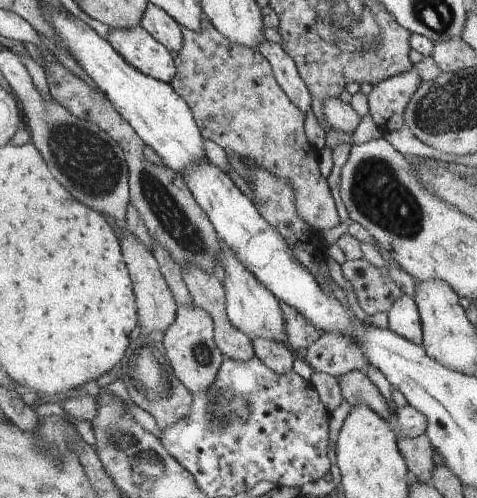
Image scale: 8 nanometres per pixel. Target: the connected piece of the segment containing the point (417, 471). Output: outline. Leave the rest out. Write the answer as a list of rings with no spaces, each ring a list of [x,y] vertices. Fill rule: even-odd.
[[[424,434],[416,438],[398,436],[397,444],[412,478],[430,482],[434,470],[434,449]]]

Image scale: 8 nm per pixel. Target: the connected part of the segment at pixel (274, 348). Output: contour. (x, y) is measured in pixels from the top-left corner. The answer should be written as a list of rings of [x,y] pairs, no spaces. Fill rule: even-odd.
[[[256,338],[253,341],[253,349],[255,356],[278,375],[286,374],[286,370],[292,370],[292,364],[297,357],[286,343],[268,338]]]

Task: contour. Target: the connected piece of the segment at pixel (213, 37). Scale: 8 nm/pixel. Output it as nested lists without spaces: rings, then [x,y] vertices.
[[[206,16],[202,18],[200,30],[184,27],[181,29],[183,45],[175,58],[174,80],[169,83],[190,107],[202,138],[216,142],[227,155],[238,156],[246,167],[256,164],[268,170],[270,174],[274,174],[275,177],[290,180],[296,198],[296,210],[310,228],[323,231],[338,226],[340,215],[332,198],[327,178],[322,177],[320,173],[317,150],[308,142],[304,134],[305,115],[278,86],[270,62],[260,54],[258,49],[234,44],[229,38],[220,34]]]

